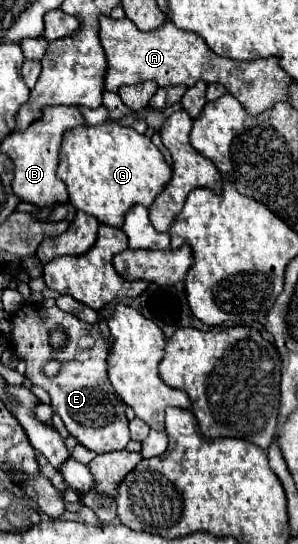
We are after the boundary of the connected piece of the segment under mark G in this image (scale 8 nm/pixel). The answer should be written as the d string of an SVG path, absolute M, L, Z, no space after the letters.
M108 119L100 125L78 125L65 132L56 175L66 183L70 193L70 203L78 211L94 215L100 223L120 227L126 211L132 205L140 203L148 207L152 199L156 199L156 195L164 189L164 185L172 177L172 169L164 161L164 155L158 151L158 147L150 141L150 137L140 135L134 127L124 127Z

